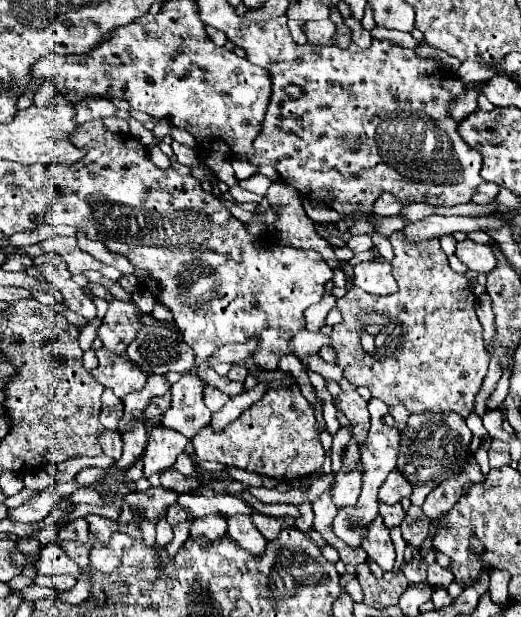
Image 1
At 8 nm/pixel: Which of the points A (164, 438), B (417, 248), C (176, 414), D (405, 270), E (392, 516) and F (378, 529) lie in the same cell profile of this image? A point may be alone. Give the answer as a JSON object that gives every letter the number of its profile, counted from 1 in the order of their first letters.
{"A":1,"B":2,"C":3,"D":2,"E":4,"F":5}

